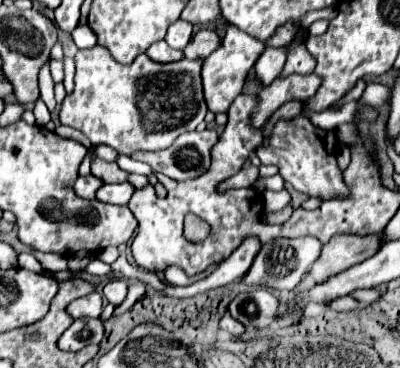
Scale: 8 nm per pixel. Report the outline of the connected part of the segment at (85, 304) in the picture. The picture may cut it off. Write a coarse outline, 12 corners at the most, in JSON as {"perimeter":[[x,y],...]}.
{"perimeter":[[98,292],[70,302],[72,318],[100,318],[102,298]]}

